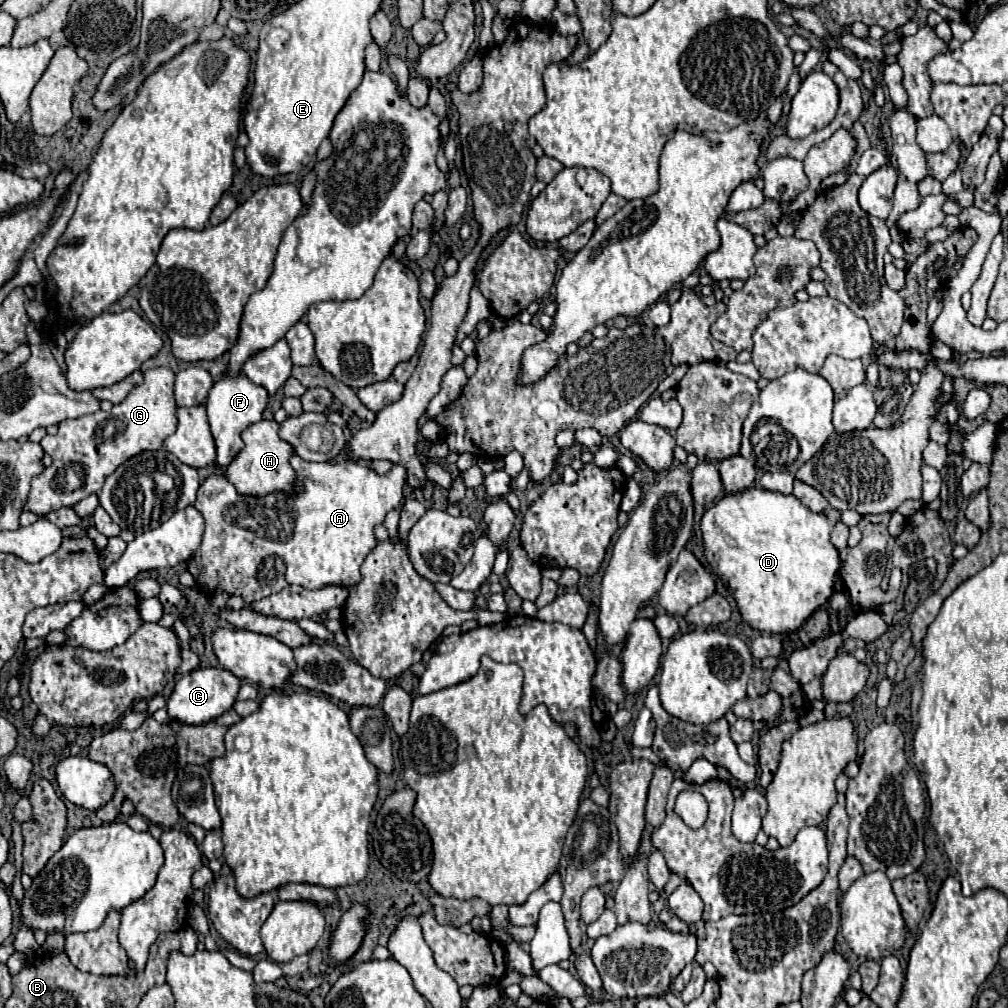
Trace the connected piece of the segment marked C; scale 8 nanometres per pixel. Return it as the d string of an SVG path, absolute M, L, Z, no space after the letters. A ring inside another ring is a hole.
M220 667L194 669L192 673L188 673L176 681L174 691L166 705L168 717L172 721L186 723L186 725L204 725L206 721L220 717L222 713L226 713L226 709L230 709L234 705L238 689L240 689L240 679L226 669L220 669Z

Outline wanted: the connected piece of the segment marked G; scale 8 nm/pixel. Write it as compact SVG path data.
M166 367L148 369L144 373L144 383L134 387L122 403L114 405L110 415L96 411L78 419L66 419L58 425L56 435L46 435L40 441L44 453L52 457L52 465L44 469L40 477L34 477L24 509L42 517L62 505L70 507L80 499L98 493L104 479L112 475L118 465L142 451L162 449L164 439L174 433L176 423L174 373Z

